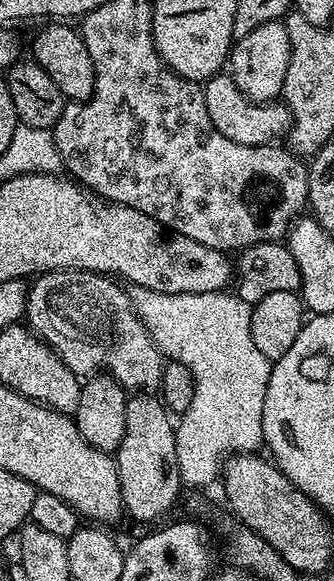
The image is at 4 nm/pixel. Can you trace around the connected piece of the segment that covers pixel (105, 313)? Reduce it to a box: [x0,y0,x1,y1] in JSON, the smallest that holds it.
[25,270,164,389]

